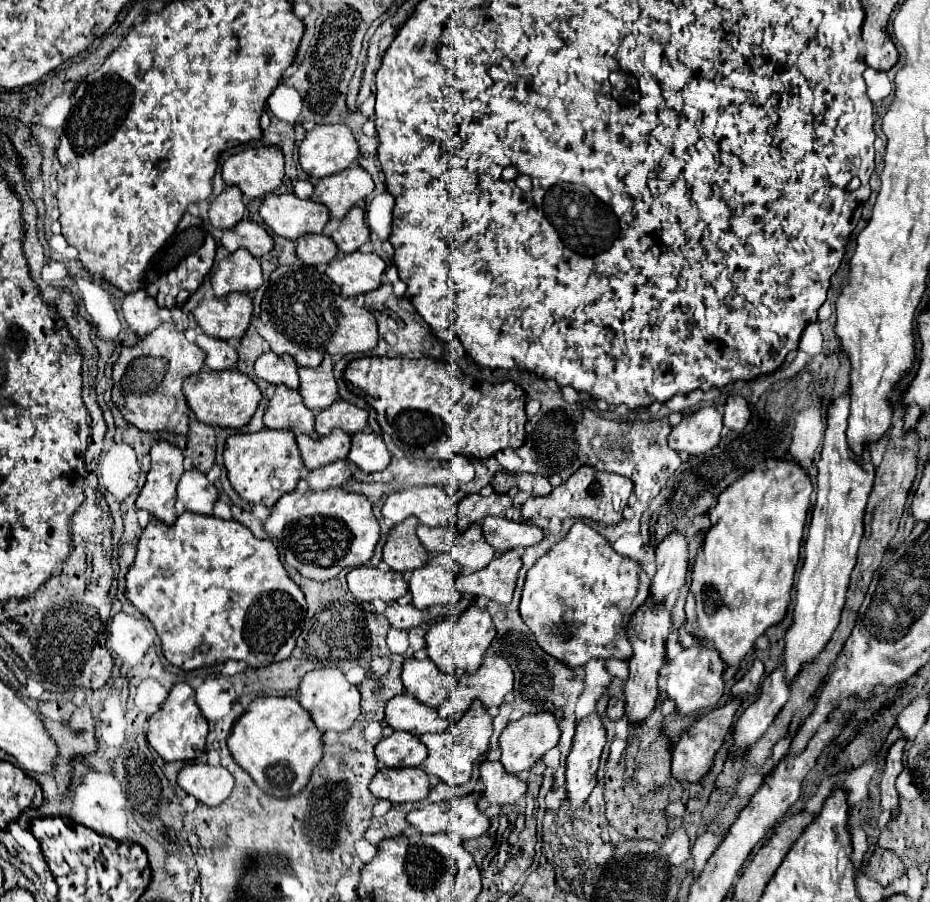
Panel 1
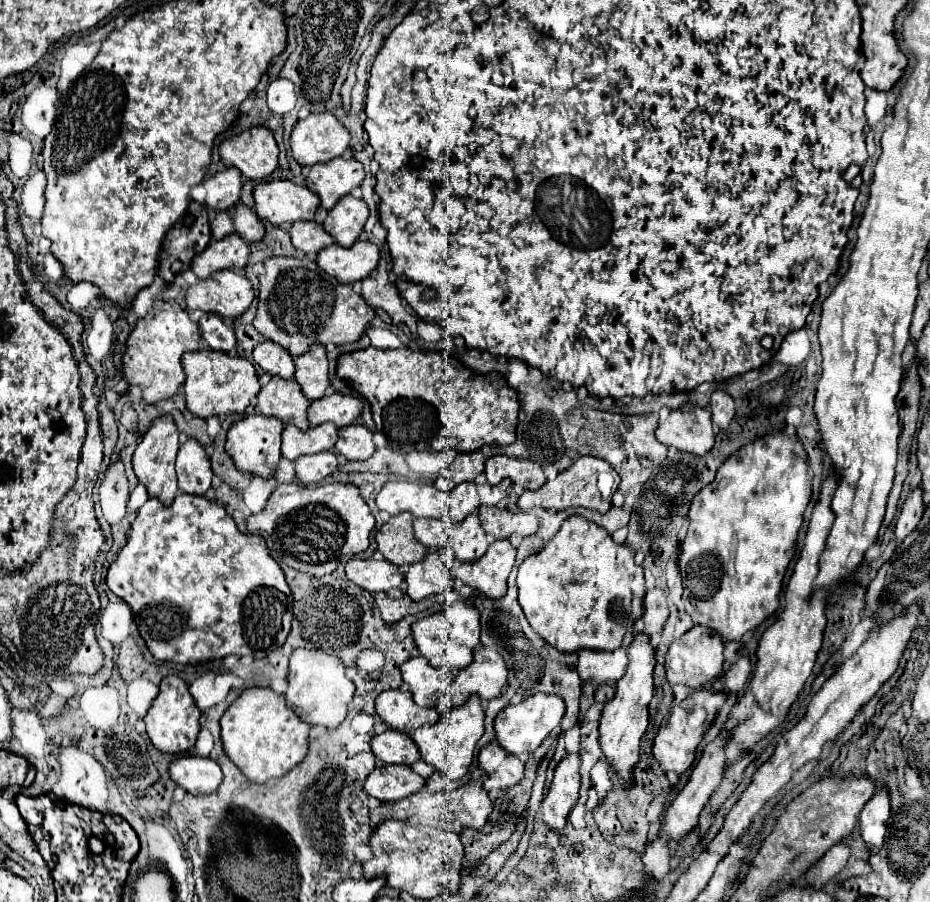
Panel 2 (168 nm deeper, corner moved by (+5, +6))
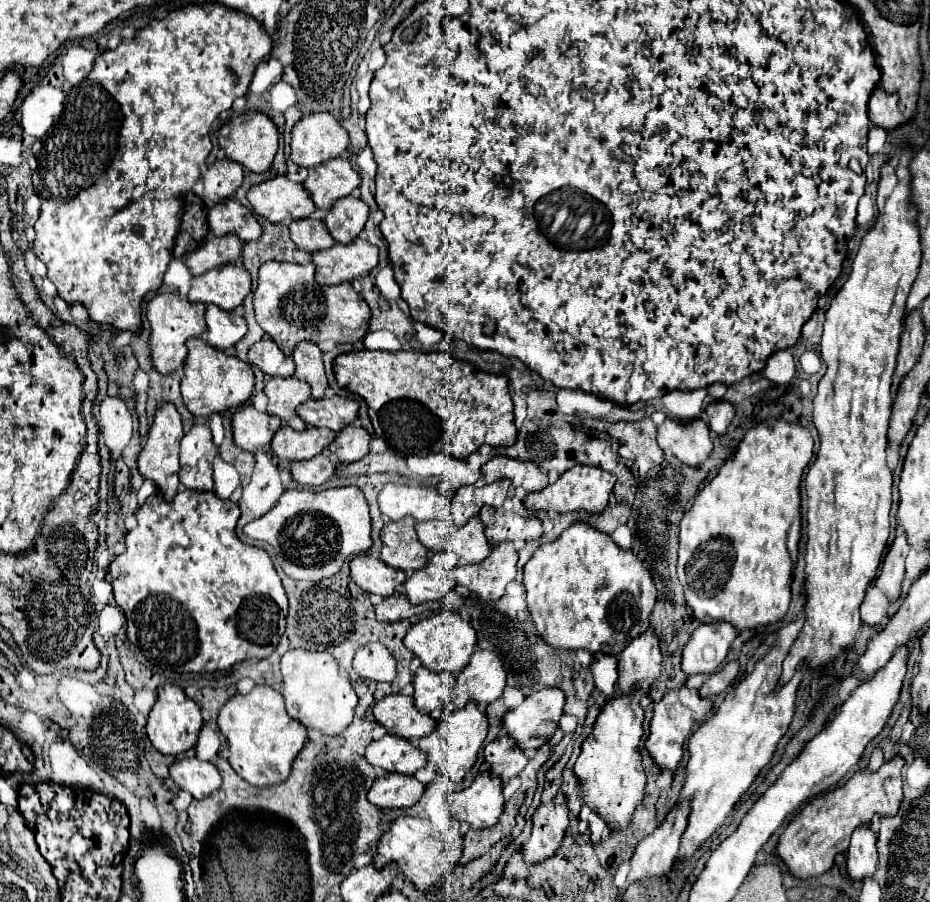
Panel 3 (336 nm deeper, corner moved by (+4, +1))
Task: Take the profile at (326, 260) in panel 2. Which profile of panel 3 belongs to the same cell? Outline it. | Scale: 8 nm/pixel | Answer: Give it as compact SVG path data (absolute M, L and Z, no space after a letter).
M355 238L349 244L335 242L329 250L313 254L315 280L319 284L351 282L377 266L377 246Z

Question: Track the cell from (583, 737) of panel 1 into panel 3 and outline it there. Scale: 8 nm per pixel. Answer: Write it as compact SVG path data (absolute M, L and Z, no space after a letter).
M549 802L539 806L533 814L533 832L529 842L525 842L519 850L523 854L525 864L539 864L555 854L569 826L567 804Z

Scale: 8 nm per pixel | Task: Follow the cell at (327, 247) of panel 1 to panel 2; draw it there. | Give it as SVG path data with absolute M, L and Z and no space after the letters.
M316 221L294 223L290 227L290 237L292 237L292 245L304 253L320 253L322 249L334 243L334 239Z

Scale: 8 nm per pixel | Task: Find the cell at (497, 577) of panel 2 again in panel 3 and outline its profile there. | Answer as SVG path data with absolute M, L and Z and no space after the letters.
M511 542L497 544L481 564L469 564L457 568L457 582L467 586L481 600L499 600L505 594L505 586L515 580L517 552Z

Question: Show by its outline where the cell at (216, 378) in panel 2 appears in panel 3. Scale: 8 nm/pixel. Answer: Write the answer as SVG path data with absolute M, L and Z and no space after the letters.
M203 338L187 340L189 354L183 364L183 380L181 380L181 396L187 410L197 418L207 418L215 412L225 412L227 408L241 406L251 398L255 374L251 366L237 356L229 356L223 350L209 346Z

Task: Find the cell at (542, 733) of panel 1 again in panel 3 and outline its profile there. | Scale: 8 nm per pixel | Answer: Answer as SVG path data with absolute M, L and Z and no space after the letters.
M543 688L533 692L521 706L505 714L507 734L515 738L523 750L539 748L555 734L563 706L565 694L559 688Z

